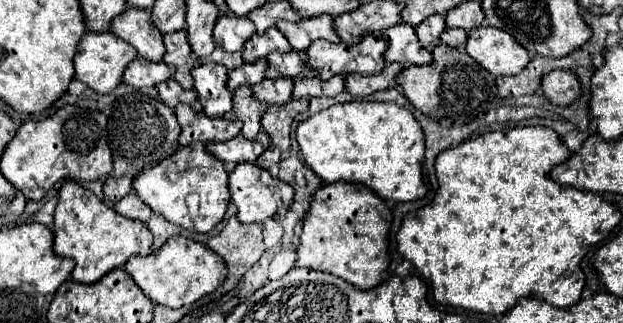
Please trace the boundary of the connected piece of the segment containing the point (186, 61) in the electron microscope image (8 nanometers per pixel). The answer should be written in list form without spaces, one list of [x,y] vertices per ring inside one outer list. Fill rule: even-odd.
[[[175,31],[175,33],[167,33],[165,37],[165,63],[175,65],[177,73],[175,73],[175,81],[183,87],[183,89],[193,89],[193,79],[191,79],[191,69],[195,67],[195,57],[191,53],[191,47],[187,43],[187,31]]]

